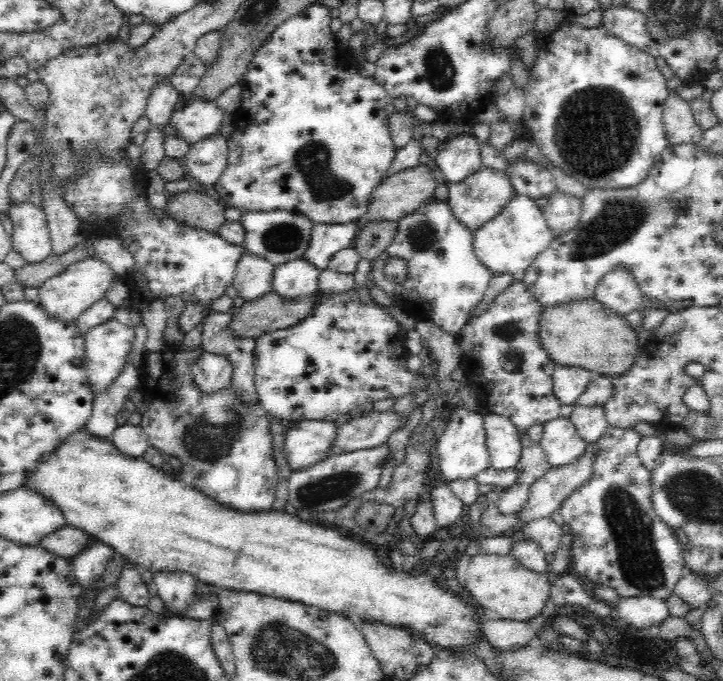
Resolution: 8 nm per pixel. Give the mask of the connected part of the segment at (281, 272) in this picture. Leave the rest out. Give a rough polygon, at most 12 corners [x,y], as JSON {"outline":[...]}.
{"outline":[[302,257],[274,265],[272,292],[299,299],[319,292],[320,270]]}

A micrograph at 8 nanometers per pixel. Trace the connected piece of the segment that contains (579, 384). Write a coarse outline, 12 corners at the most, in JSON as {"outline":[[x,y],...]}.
{"outline":[[557,365],[552,390],[560,404],[574,405],[590,371]]}

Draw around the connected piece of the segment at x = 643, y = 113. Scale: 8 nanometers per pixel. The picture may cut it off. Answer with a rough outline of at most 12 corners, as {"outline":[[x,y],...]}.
{"outline":[[552,33],[524,87],[542,155],[632,188],[667,148],[655,56]]}

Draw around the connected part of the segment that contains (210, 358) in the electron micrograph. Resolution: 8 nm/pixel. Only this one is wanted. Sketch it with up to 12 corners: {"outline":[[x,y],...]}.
{"outline":[[203,350],[190,376],[211,395],[230,387],[228,359]]}

